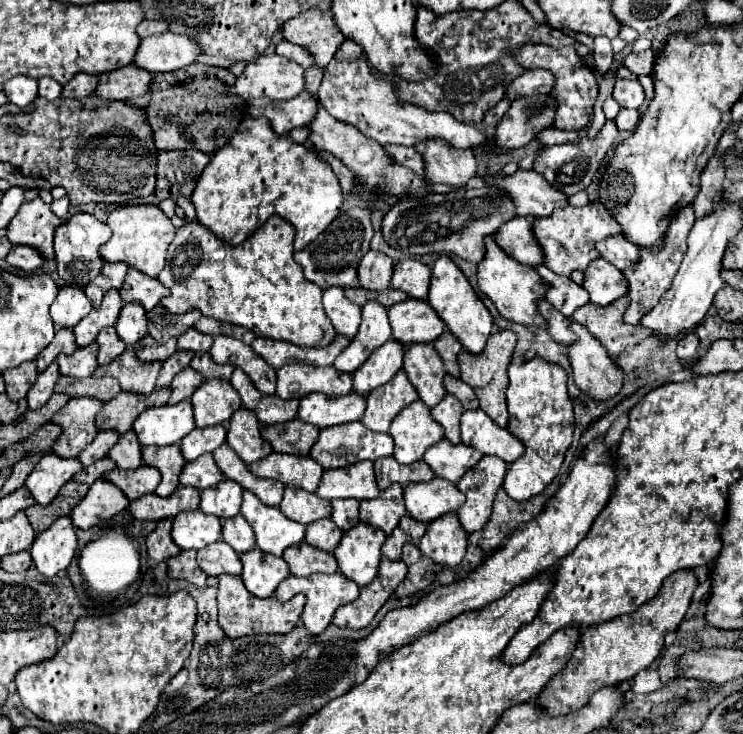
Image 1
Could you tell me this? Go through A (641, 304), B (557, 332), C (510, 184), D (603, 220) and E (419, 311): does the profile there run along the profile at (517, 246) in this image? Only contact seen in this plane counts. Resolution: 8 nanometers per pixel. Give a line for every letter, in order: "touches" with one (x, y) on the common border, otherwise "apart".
A: apart
B: apart
C: touches (525, 215)
D: touches (536, 241)
E: apart

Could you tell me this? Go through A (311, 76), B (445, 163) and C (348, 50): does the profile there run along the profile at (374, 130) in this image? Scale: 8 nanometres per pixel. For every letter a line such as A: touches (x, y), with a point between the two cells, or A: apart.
A: touches (320, 81)
B: touches (445, 141)
C: touches (348, 60)

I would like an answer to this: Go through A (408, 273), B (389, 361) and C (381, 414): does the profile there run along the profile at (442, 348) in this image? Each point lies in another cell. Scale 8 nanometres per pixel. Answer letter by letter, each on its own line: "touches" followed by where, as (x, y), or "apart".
A: apart
B: apart
C: apart

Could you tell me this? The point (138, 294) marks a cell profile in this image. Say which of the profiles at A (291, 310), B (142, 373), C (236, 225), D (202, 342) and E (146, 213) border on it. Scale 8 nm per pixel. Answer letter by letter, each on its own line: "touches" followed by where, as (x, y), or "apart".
A: touches (165, 287)
B: apart
C: apart
D: apart
E: touches (142, 272)

